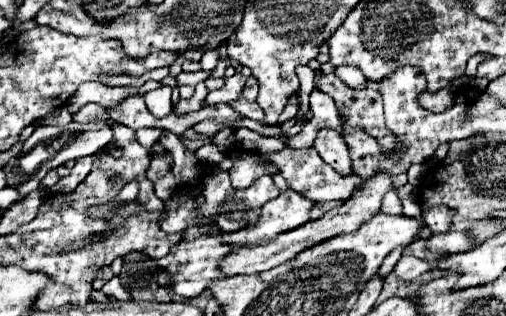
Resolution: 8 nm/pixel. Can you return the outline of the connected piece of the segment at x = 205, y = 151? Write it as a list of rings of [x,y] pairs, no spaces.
[[[205,144],[203,148],[197,150],[197,158],[207,164],[219,164],[225,158],[225,152],[221,148],[217,148],[215,144]]]

